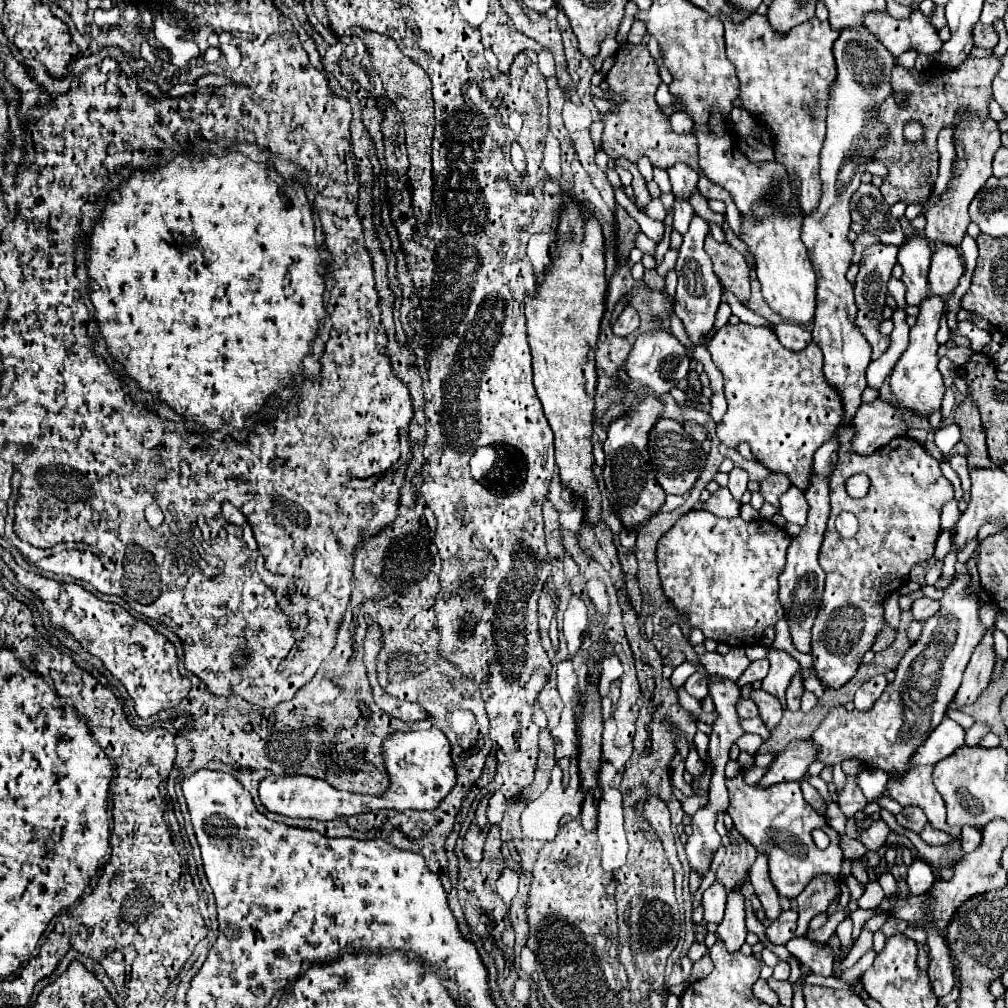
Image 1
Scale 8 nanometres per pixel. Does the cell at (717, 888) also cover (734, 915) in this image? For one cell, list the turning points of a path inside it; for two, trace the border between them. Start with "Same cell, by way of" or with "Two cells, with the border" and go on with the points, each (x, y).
Two cells, with the border (718, 925), (725, 916), (725, 909), (729, 892)

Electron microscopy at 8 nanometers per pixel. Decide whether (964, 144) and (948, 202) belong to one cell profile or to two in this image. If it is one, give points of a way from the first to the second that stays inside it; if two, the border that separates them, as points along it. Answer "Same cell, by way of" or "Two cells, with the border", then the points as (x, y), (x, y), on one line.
Same cell, by way of (972, 160), (953, 200)

